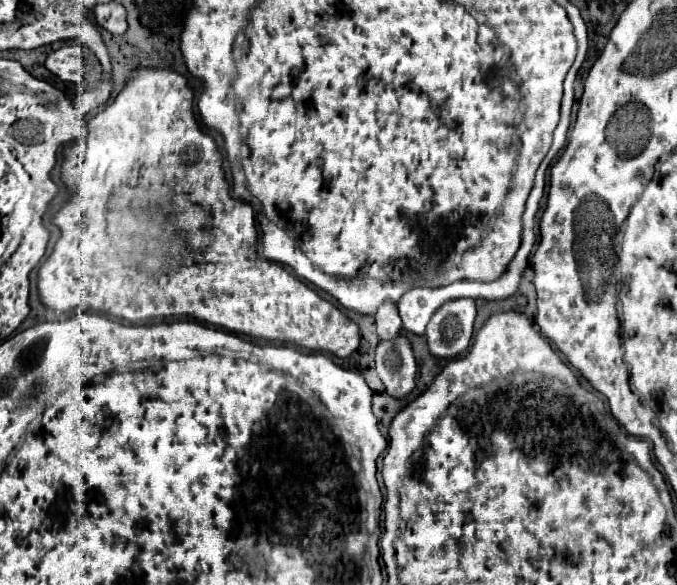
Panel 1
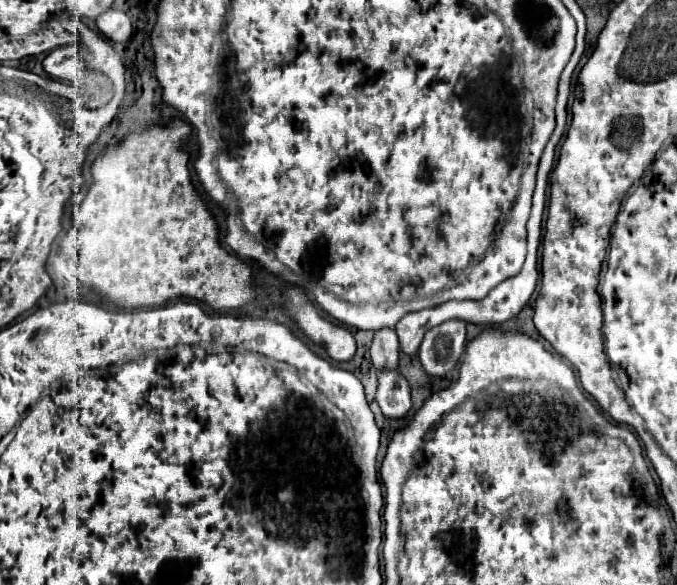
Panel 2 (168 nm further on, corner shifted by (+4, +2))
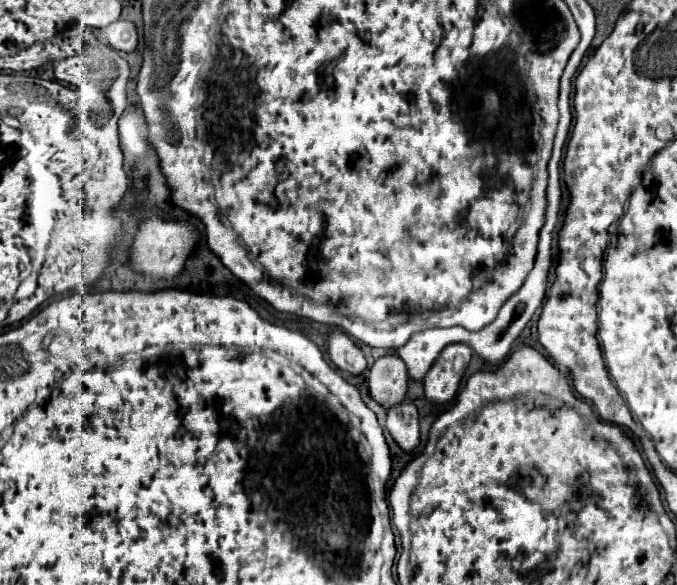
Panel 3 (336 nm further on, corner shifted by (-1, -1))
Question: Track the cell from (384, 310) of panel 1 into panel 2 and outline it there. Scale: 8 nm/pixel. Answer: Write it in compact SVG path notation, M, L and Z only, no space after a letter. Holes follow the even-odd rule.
M381 329L375 333L371 345L371 363L377 373L399 367L399 341L393 329Z

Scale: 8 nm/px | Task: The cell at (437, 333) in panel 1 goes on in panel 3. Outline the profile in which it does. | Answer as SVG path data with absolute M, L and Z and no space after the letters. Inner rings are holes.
M448 344L424 376L426 398L438 404L450 402L460 388L470 356L472 348L468 344Z

